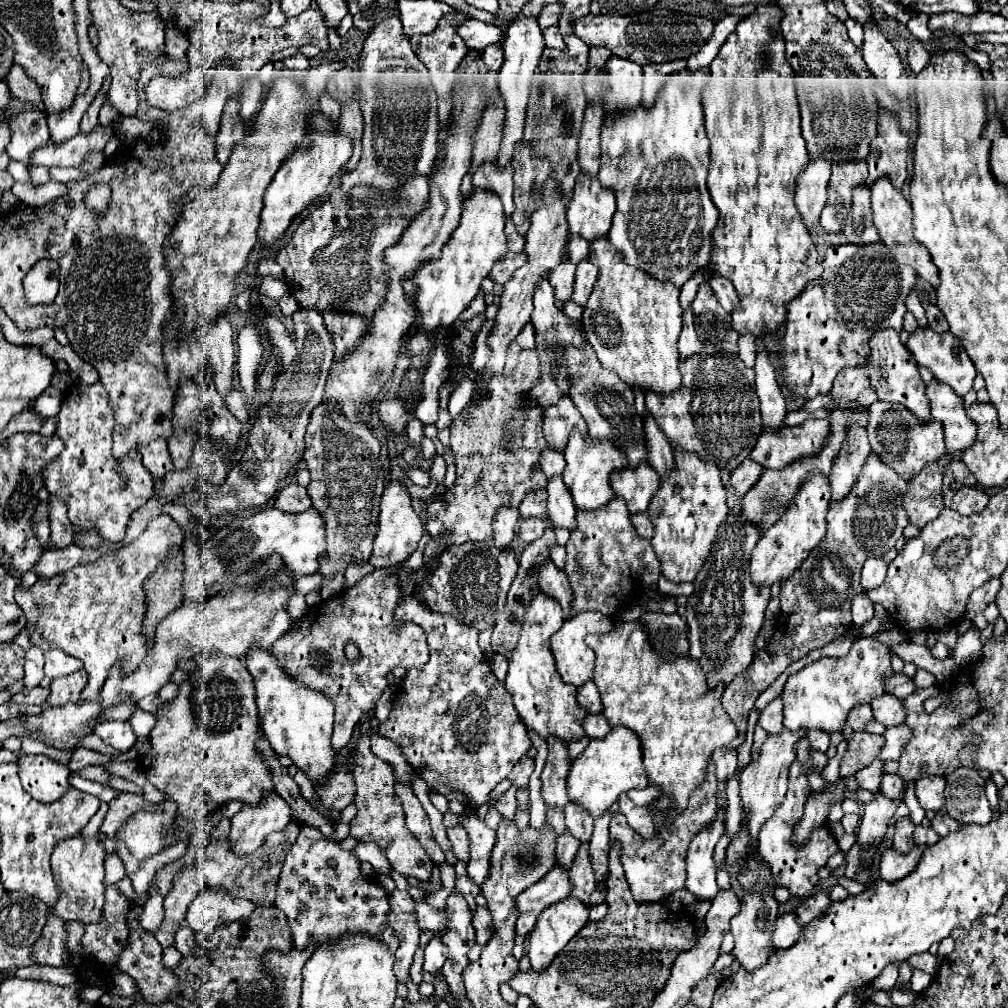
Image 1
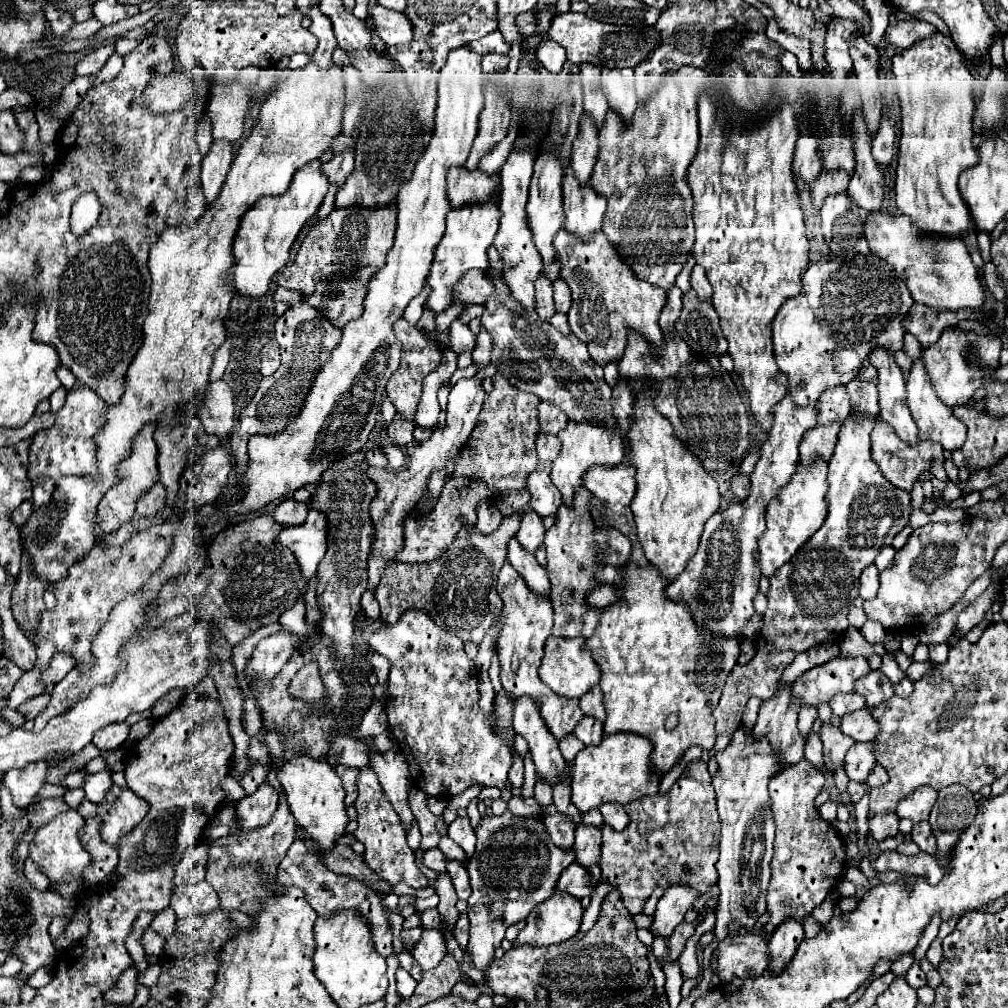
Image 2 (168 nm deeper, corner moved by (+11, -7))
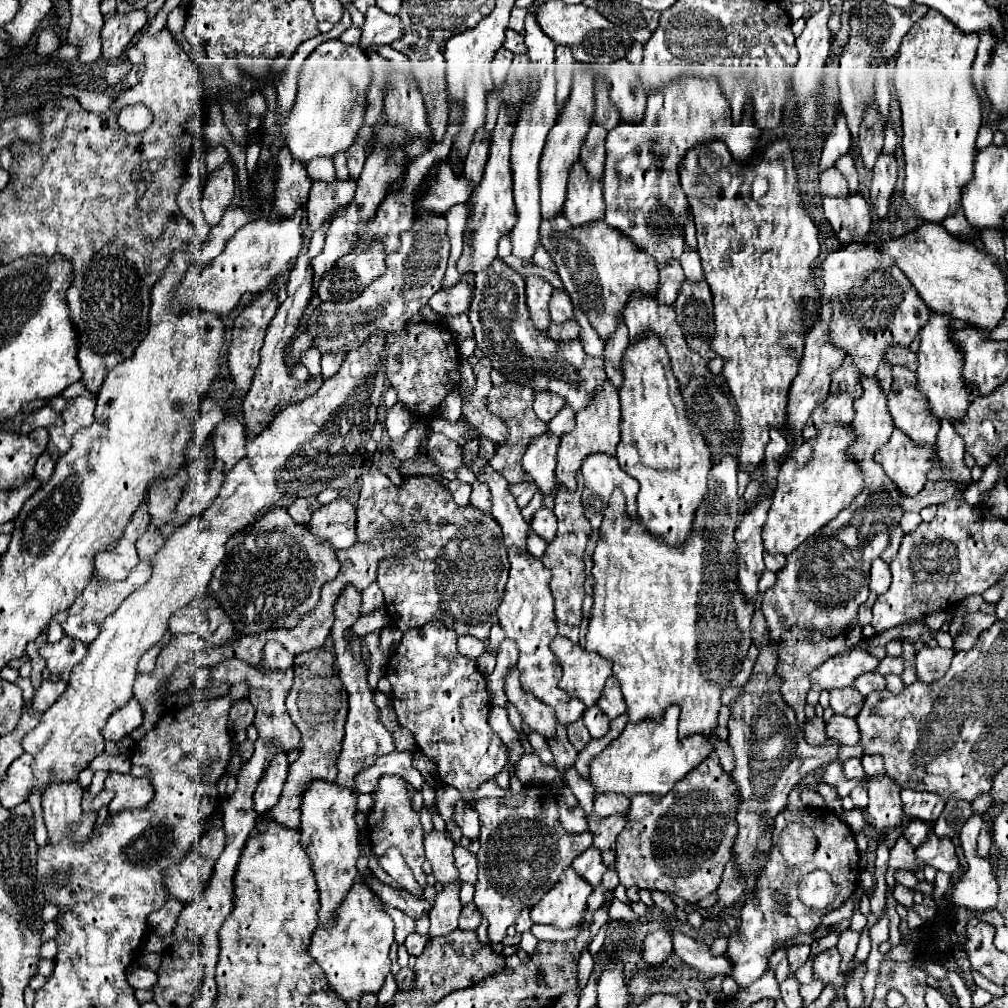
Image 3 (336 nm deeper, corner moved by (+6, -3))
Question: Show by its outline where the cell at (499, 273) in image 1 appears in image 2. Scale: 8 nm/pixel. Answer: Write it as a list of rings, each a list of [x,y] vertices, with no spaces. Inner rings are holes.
[[[469,271],[465,273],[461,285],[457,285],[457,301],[465,303],[483,303],[485,297],[495,295],[493,281],[485,275],[485,271]]]

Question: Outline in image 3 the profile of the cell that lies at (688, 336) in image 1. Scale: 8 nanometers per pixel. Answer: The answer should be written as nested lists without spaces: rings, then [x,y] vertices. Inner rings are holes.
[[[678,259],[670,261],[666,267],[660,269],[660,279],[658,279],[658,289],[656,289],[656,299],[660,303],[672,305],[674,297],[678,295],[678,289],[684,281],[684,273]]]

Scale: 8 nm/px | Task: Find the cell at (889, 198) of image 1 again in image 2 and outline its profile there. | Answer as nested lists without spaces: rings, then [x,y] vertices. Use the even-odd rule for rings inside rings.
[[[869,211],[865,221],[865,237],[869,241],[871,253],[893,265],[897,277],[905,281],[917,303],[953,311],[963,307],[979,309],[983,305],[985,293],[977,275],[977,267],[973,265],[963,241],[937,241],[935,245],[929,239],[919,239],[917,229],[913,229],[909,217],[881,211]]]

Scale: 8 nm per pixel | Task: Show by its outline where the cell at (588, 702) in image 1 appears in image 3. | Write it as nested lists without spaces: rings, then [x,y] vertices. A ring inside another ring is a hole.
[[[608,677],[606,687],[602,691],[602,697],[598,701],[598,707],[610,719],[616,719],[618,715],[622,715],[626,711],[626,703],[624,703],[624,697],[622,697],[622,691],[620,691],[620,683],[614,677]]]

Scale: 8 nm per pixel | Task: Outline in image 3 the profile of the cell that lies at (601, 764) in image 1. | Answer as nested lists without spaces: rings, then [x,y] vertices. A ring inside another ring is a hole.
[[[670,705],[660,719],[642,719],[628,723],[618,739],[614,739],[592,763],[590,763],[590,781],[598,793],[614,791],[626,797],[636,793],[654,793],[666,795],[670,787],[680,781],[686,773],[698,767],[712,751],[710,739],[704,735],[678,737],[678,717],[680,707]]]

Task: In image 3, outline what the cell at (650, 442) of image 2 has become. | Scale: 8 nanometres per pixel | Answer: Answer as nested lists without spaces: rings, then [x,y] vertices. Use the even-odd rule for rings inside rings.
[[[644,331],[636,343],[628,345],[622,359],[622,371],[624,371],[624,381],[620,387],[622,439],[616,449],[616,459],[620,467],[640,483],[640,491],[638,491],[640,521],[656,537],[662,537],[668,545],[678,545],[688,537],[688,529],[692,529],[692,523],[694,523],[694,509],[698,509],[706,493],[706,481],[710,475],[710,449],[700,429],[686,415],[678,381],[670,369],[670,357],[656,333]]]

